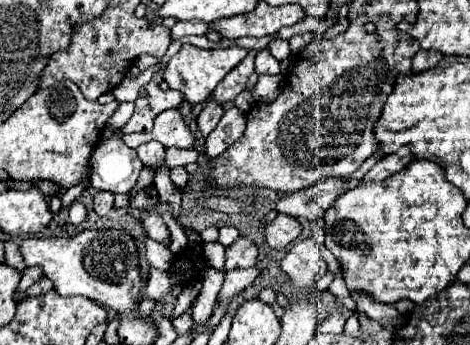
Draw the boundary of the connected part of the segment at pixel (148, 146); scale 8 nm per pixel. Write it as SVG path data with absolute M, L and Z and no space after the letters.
M159 141L143 143L143 145L139 145L139 159L143 161L145 167L149 167L149 169L155 171L165 161L165 147Z

